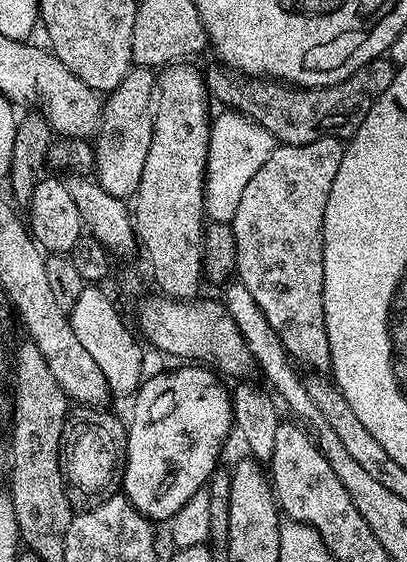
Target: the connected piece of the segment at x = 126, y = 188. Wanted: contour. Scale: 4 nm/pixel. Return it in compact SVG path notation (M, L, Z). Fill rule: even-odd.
M134 67L119 83L119 87L110 92L101 106L101 123L95 134L93 163L95 180L101 189L111 196L129 199L139 187L139 179L143 179L143 163L147 163L147 151L151 151L151 135L153 134L153 110L155 108L155 73L149 67Z

